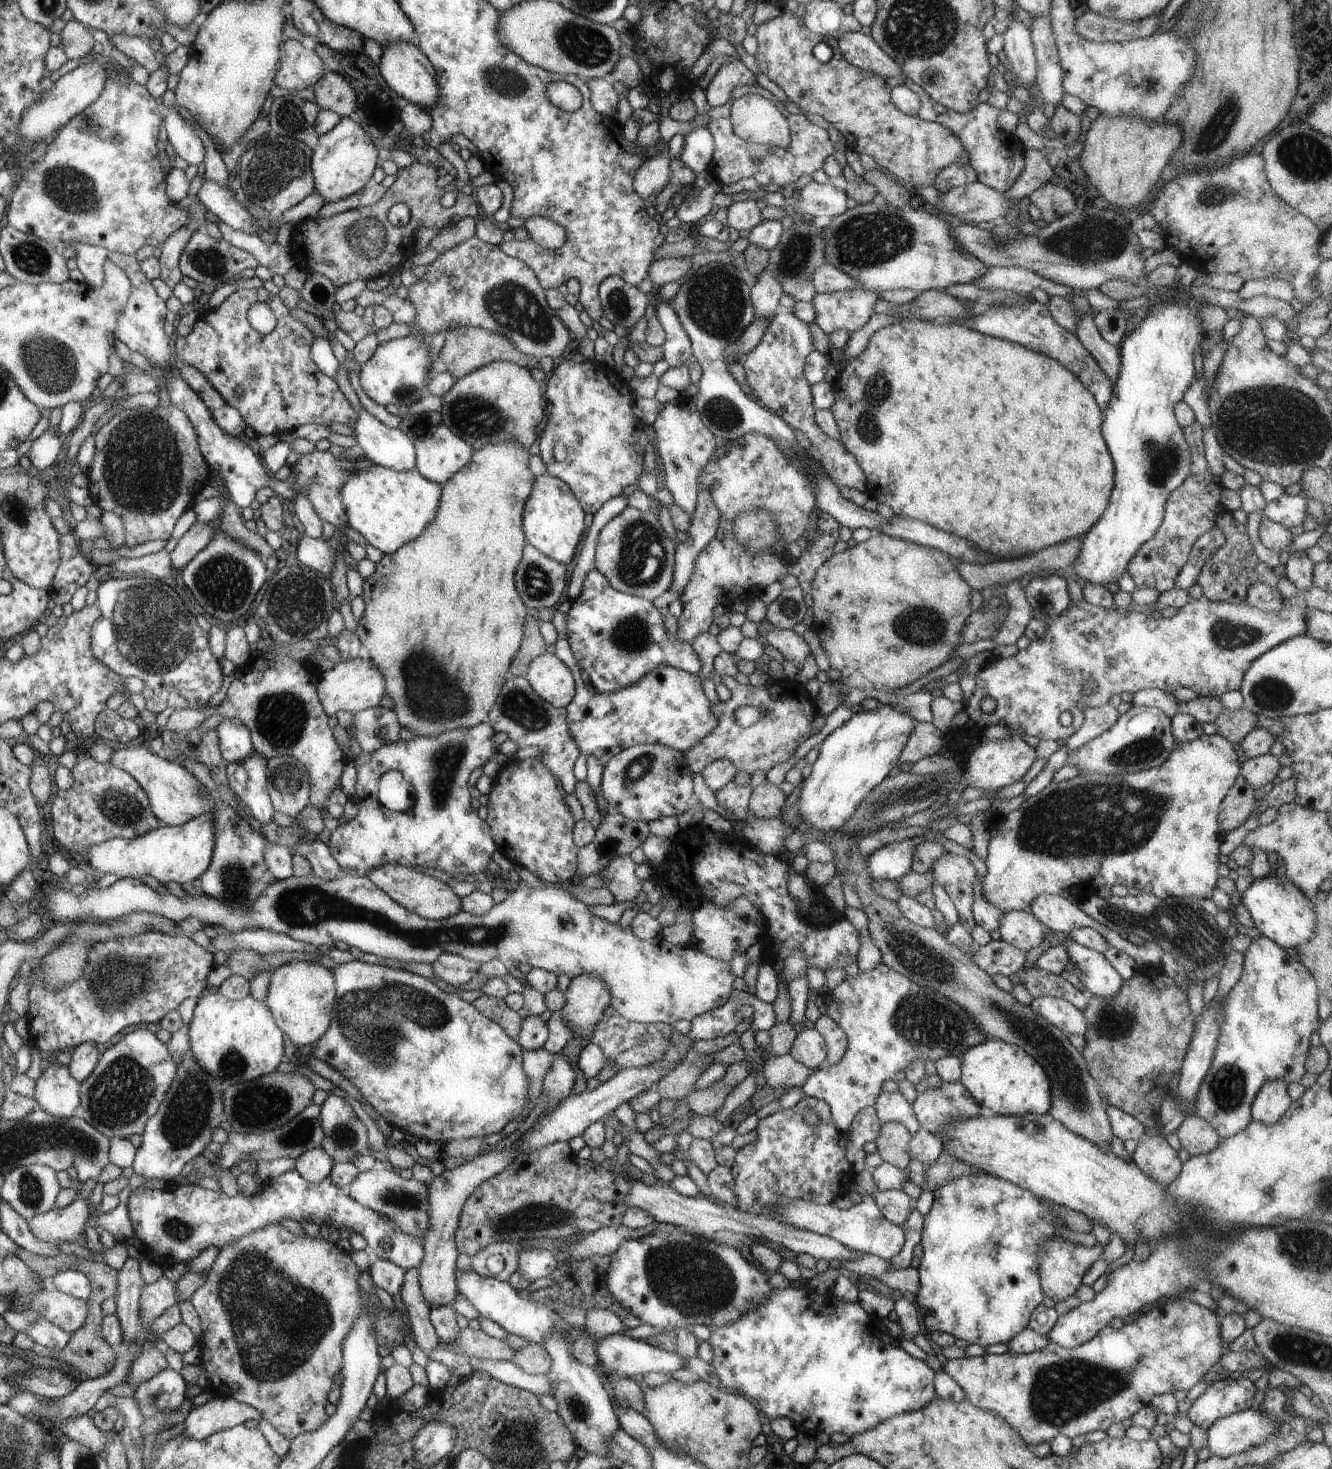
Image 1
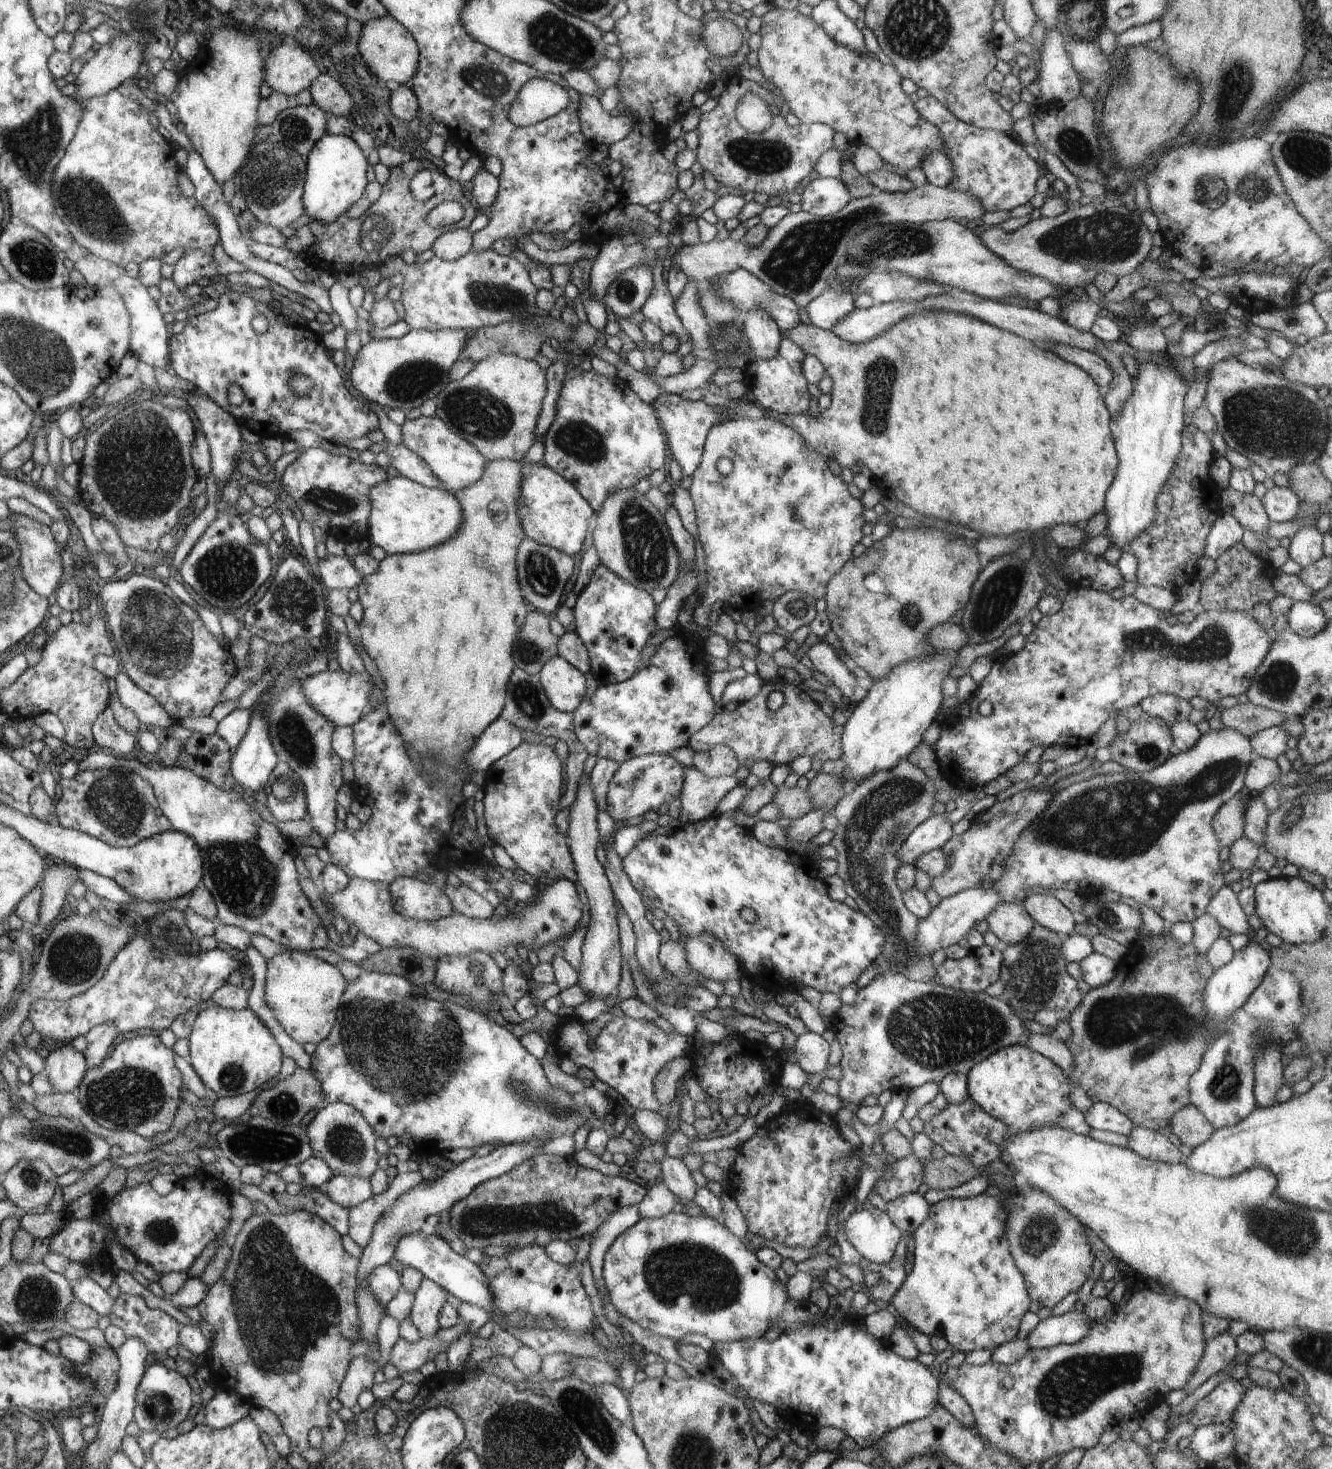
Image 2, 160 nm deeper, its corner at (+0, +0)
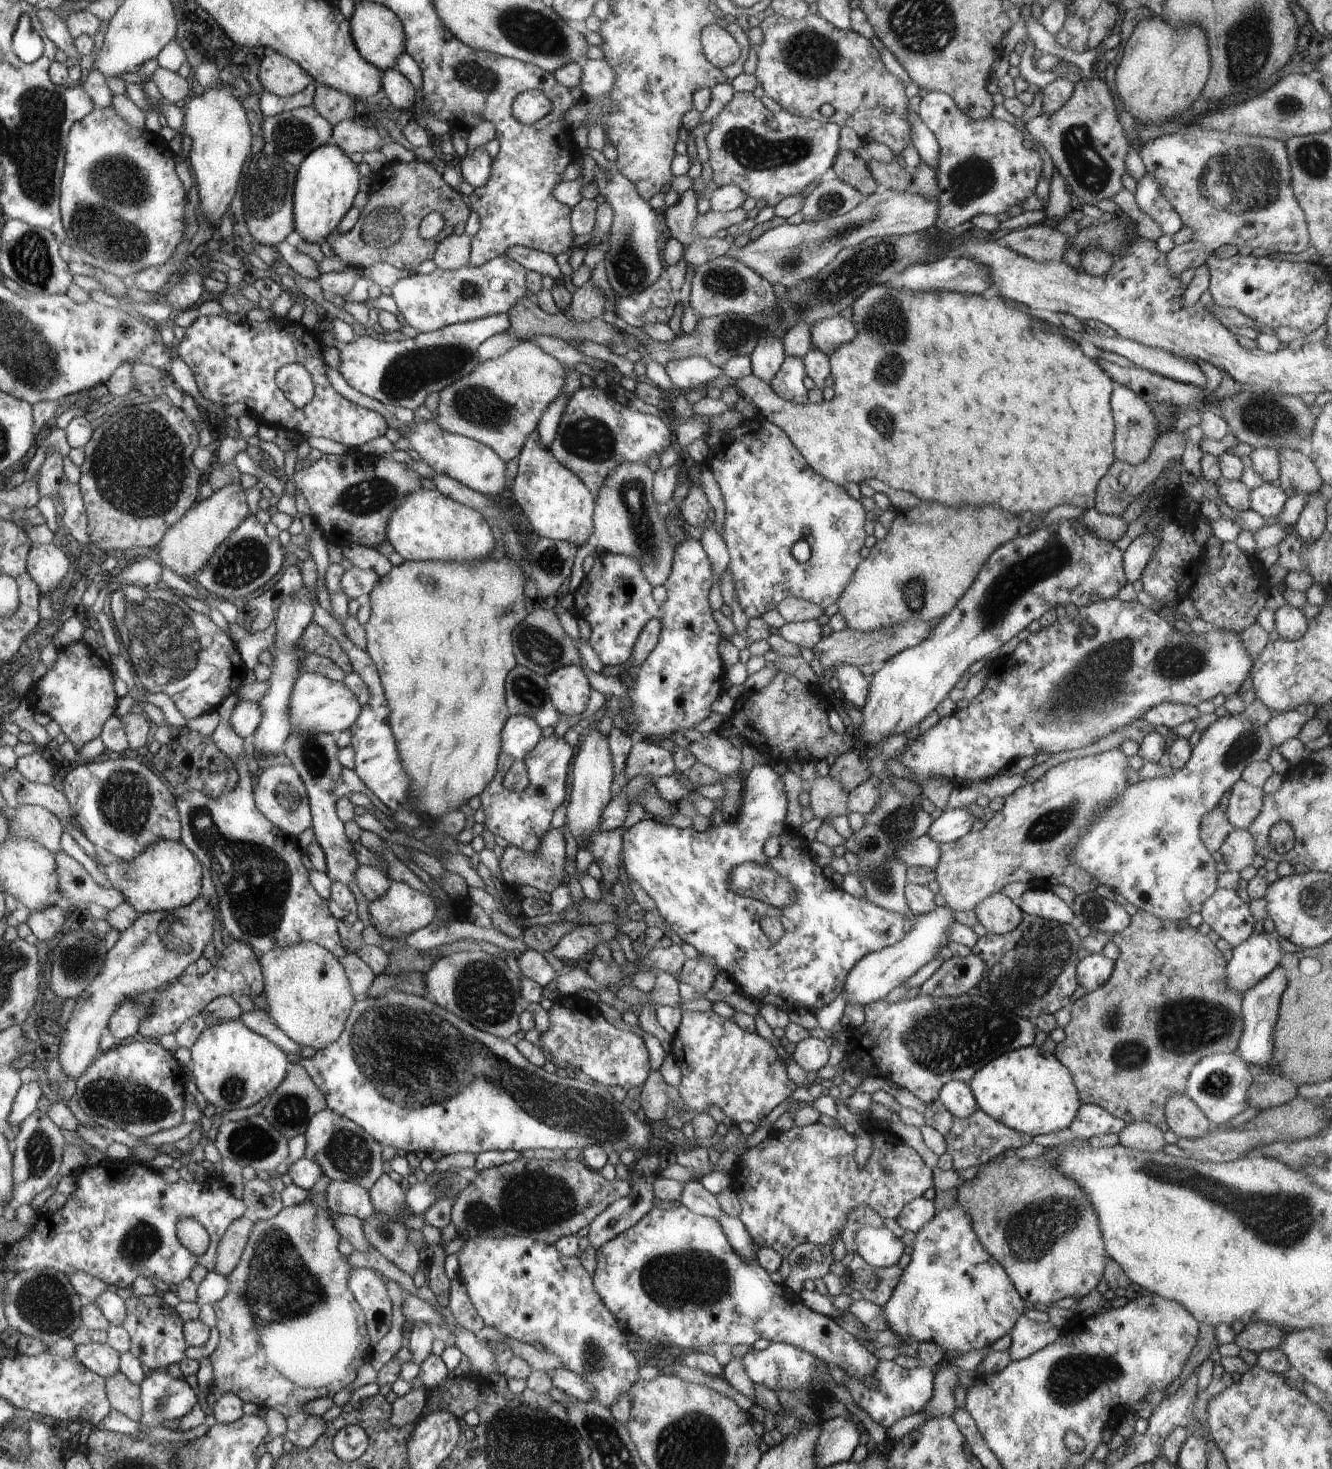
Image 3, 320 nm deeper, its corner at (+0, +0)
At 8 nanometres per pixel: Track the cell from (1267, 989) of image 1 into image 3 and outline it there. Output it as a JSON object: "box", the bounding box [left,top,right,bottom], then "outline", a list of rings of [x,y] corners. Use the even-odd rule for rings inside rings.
{"box":[1185,1053,1253,1126],"outline":[[[1214,1053],[1202,1058],[1190,1071],[1185,1093],[1198,1105],[1209,1118],[1212,1126],[1224,1125],[1247,1106],[1247,1094],[1253,1076],[1242,1056],[1234,1053]]]}

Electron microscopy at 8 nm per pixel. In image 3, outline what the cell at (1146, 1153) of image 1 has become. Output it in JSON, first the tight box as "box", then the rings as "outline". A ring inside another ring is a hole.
{"box":[1118,1121,1166,1151],"outline":[[[1136,1121],[1127,1124],[1118,1134],[1119,1144],[1137,1151],[1163,1151],[1166,1141],[1162,1131],[1149,1122]]]}

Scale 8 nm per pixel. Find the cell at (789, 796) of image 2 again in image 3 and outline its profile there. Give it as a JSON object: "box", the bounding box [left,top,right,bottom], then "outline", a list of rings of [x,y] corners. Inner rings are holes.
{"box":[809,776,849,819],"outline":[[[818,776],[812,789],[809,791],[810,806],[816,818],[831,819],[834,816],[848,816],[849,792],[840,779]]]}

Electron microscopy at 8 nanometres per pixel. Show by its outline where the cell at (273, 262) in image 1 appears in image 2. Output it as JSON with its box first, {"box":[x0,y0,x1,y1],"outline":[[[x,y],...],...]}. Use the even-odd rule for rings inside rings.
{"box":[53,89,222,267],"outline":[[[116,89],[88,99],[84,102],[84,117],[81,125],[78,126],[77,135],[69,143],[65,158],[58,162],[57,171],[53,177],[53,195],[56,196],[57,216],[69,228],[73,238],[82,248],[86,248],[94,256],[122,267],[126,267],[130,262],[140,265],[142,262],[149,261],[150,258],[160,261],[163,255],[172,252],[175,248],[184,248],[185,250],[200,248],[213,252],[214,246],[218,246],[218,243],[222,242],[218,222],[214,222],[214,218],[208,216],[207,211],[198,203],[197,199],[182,196],[178,182],[176,182],[176,178],[183,172],[182,166],[178,165],[178,150],[174,150],[175,142],[171,141],[169,134],[160,128],[158,118],[154,118],[154,116],[156,116],[155,112],[150,110],[150,106],[143,106],[136,99],[122,96]]]}

